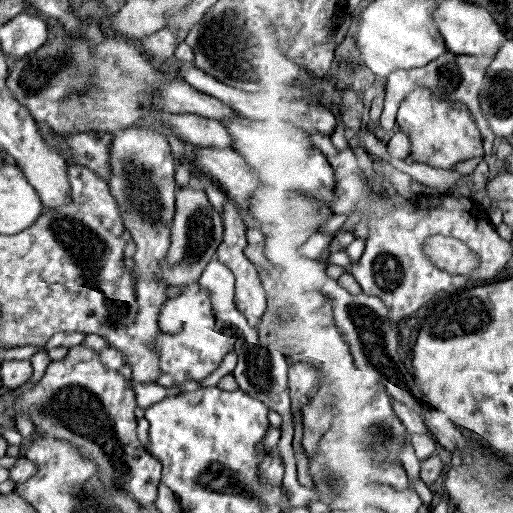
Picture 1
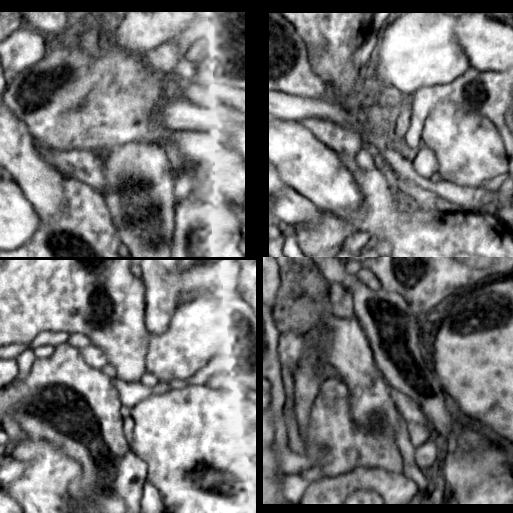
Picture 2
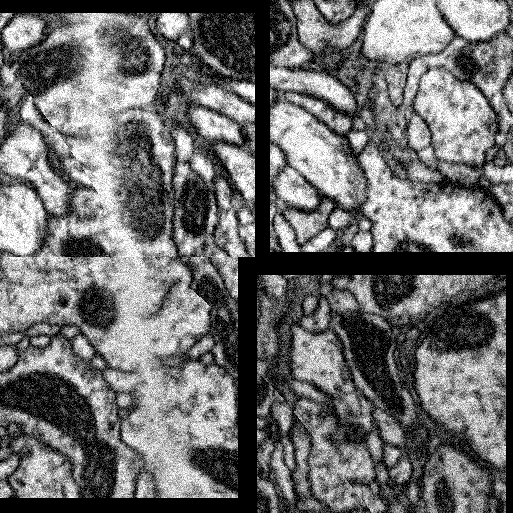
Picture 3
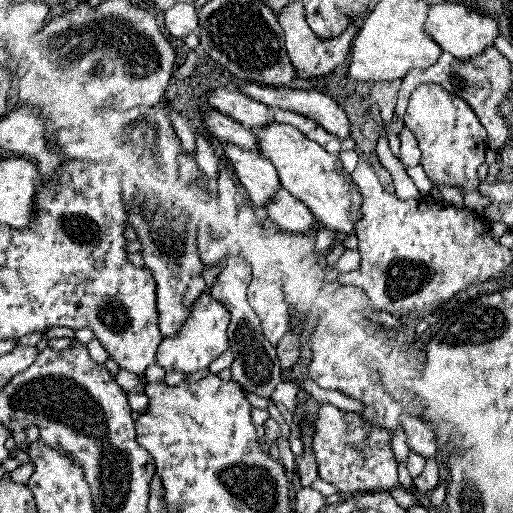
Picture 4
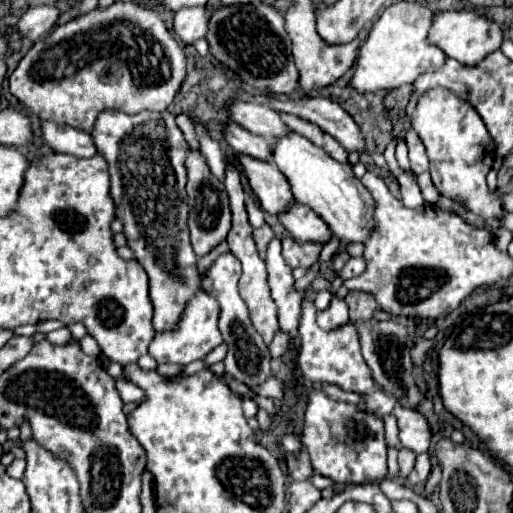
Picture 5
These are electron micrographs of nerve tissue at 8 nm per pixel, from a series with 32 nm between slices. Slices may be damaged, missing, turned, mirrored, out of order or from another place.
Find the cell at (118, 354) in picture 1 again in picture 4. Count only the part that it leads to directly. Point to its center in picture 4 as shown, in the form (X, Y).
(98, 352)

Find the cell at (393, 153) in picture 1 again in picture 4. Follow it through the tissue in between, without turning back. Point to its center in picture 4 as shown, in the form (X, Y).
(410, 156)

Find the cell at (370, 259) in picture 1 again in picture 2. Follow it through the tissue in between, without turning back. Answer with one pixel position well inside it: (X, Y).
(415, 262)

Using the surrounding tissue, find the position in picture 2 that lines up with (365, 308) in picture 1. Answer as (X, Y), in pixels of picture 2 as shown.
(385, 303)

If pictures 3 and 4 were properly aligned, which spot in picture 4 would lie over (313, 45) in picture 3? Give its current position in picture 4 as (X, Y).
(303, 62)

